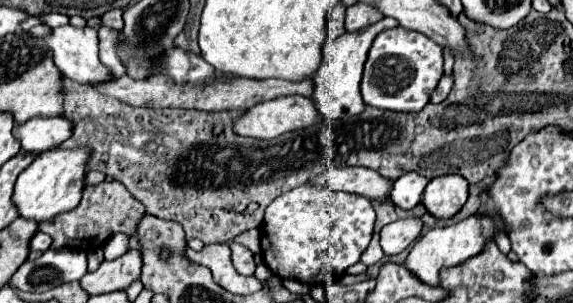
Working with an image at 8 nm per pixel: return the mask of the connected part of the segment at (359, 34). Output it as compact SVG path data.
M383 17L379 23L367 25L355 33L345 33L343 37L337 37L335 41L329 41L326 38L325 47L323 47L323 63L315 75L315 95L313 101L317 103L319 111L323 117L335 121L341 117L353 117L363 113L365 103L363 97L359 93L359 83L361 83L361 75L363 75L363 65L367 59L367 53L371 49L373 39L389 27L397 27L399 23L395 19L387 19Z

